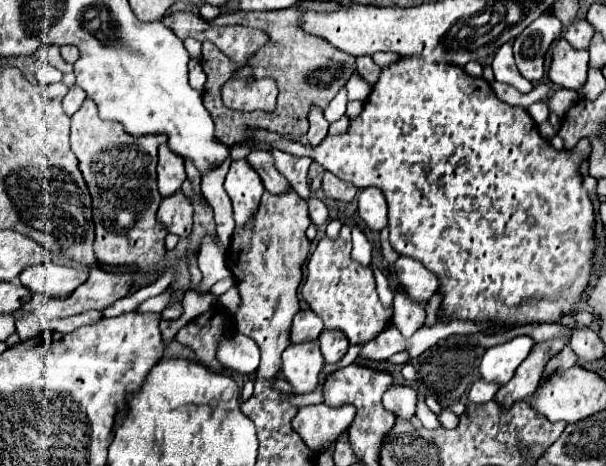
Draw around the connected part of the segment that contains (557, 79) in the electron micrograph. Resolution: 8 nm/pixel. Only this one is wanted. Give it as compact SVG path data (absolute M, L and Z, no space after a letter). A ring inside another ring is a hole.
M560 39L554 47L548 77L558 87L580 91L588 79L588 51L576 51L566 39Z

